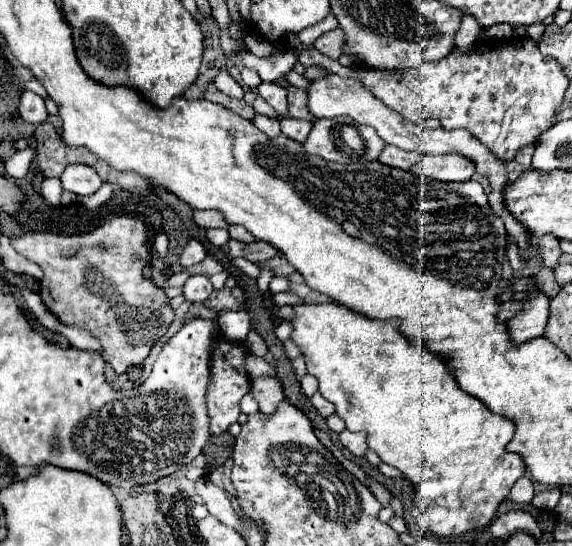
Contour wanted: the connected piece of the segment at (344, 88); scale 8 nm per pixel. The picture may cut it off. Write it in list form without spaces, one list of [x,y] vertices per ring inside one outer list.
[[[328,74],[324,78],[316,78],[310,82],[310,90],[308,90],[308,108],[316,118],[336,118],[336,116],[350,116],[360,124],[372,126],[378,136],[392,146],[398,146],[402,150],[414,150],[418,154],[462,154],[466,158],[470,158],[476,166],[478,166],[478,174],[486,176],[490,182],[490,194],[488,194],[488,202],[492,206],[492,210],[496,210],[496,214],[500,214],[500,218],[504,220],[506,226],[506,234],[512,238],[510,242],[514,242],[520,252],[522,258],[526,258],[530,264],[522,270],[524,278],[532,278],[536,282],[536,274],[542,268],[542,262],[536,254],[536,248],[532,246],[530,238],[532,234],[528,234],[528,230],[524,226],[520,226],[520,222],[516,222],[516,218],[512,218],[504,206],[504,190],[508,186],[508,172],[506,172],[506,162],[500,162],[500,158],[496,158],[492,154],[492,150],[488,150],[484,144],[478,142],[476,136],[468,134],[468,130],[430,130],[430,128],[422,128],[416,126],[408,120],[404,120],[400,114],[396,114],[394,110],[390,110],[388,106],[384,106],[380,100],[376,100],[376,96],[364,88],[362,82],[358,80],[350,80],[350,78],[342,78],[338,74]]]

